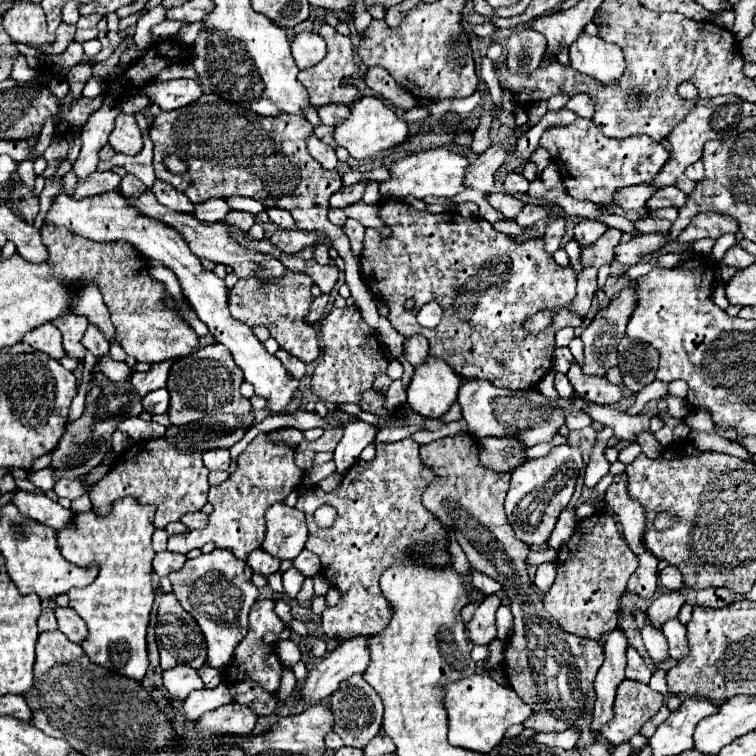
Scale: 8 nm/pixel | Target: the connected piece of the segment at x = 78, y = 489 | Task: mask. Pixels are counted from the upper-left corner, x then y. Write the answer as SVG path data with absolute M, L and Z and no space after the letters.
M58 480L54 484L54 492L58 494L58 498L74 500L74 498L84 494L84 486L82 486L80 480Z

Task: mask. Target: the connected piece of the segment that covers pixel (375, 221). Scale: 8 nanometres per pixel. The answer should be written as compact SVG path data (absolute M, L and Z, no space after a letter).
M356 202L356 204L352 204L352 206L346 206L344 212L346 212L348 218L358 220L362 226L378 230L380 236L384 236L384 238L388 238L388 236L392 234L392 232L388 230L388 226L380 220L380 216L378 216L378 206L368 206L368 204L364 204L364 202Z

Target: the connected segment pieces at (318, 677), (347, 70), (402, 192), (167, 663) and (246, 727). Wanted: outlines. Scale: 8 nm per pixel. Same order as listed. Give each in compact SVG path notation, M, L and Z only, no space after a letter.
M368 636L344 640L334 652L312 666L302 684L300 698L306 704L320 702L328 698L342 680L352 674L362 674L368 666L368 640Z
M322 24L320 26L320 32L318 32L326 44L328 44L328 54L326 58L312 66L312 68L306 68L306 70L300 70L298 74L298 80L304 84L304 88L308 90L310 94L310 102L314 106L324 106L324 104L344 104L344 106L350 106L350 102L354 102L358 98L358 82L362 82L362 74L360 74L360 68L354 64L352 60L352 54L354 54L354 46L352 46L352 40L348 36L342 36L338 34L332 26L328 24Z
M434 148L434 150L424 150L424 152L416 152L410 156L404 156L396 162L392 162L390 170L390 178L380 182L380 194L394 198L394 200L404 200L406 196L414 196L414 198L426 198L426 196L456 196L464 190L468 190L464 186L464 170L468 168L468 160L460 154L448 152L446 148Z
M172 592L162 594L162 598L160 598L158 618L156 618L156 644L158 644L158 650L160 650L162 670L174 668L178 664L186 664L186 666L192 666L192 668L200 670L206 662L204 634L202 634L200 626L196 626L196 620L188 612L182 610L182 606L178 604L178 600Z
M230 702L226 706L220 706L216 710L206 712L200 720L198 720L198 732L200 736L208 738L208 736L226 736L226 734L234 734L234 736L248 736L256 724L258 716L254 714L254 710L246 704L238 704L238 702Z

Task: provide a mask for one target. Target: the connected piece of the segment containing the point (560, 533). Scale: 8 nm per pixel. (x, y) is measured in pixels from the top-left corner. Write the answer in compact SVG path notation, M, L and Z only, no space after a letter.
M566 508L562 514L560 514L560 520L556 522L556 528L548 540L548 548L560 548L570 532L574 530L574 516L576 516L576 508Z

